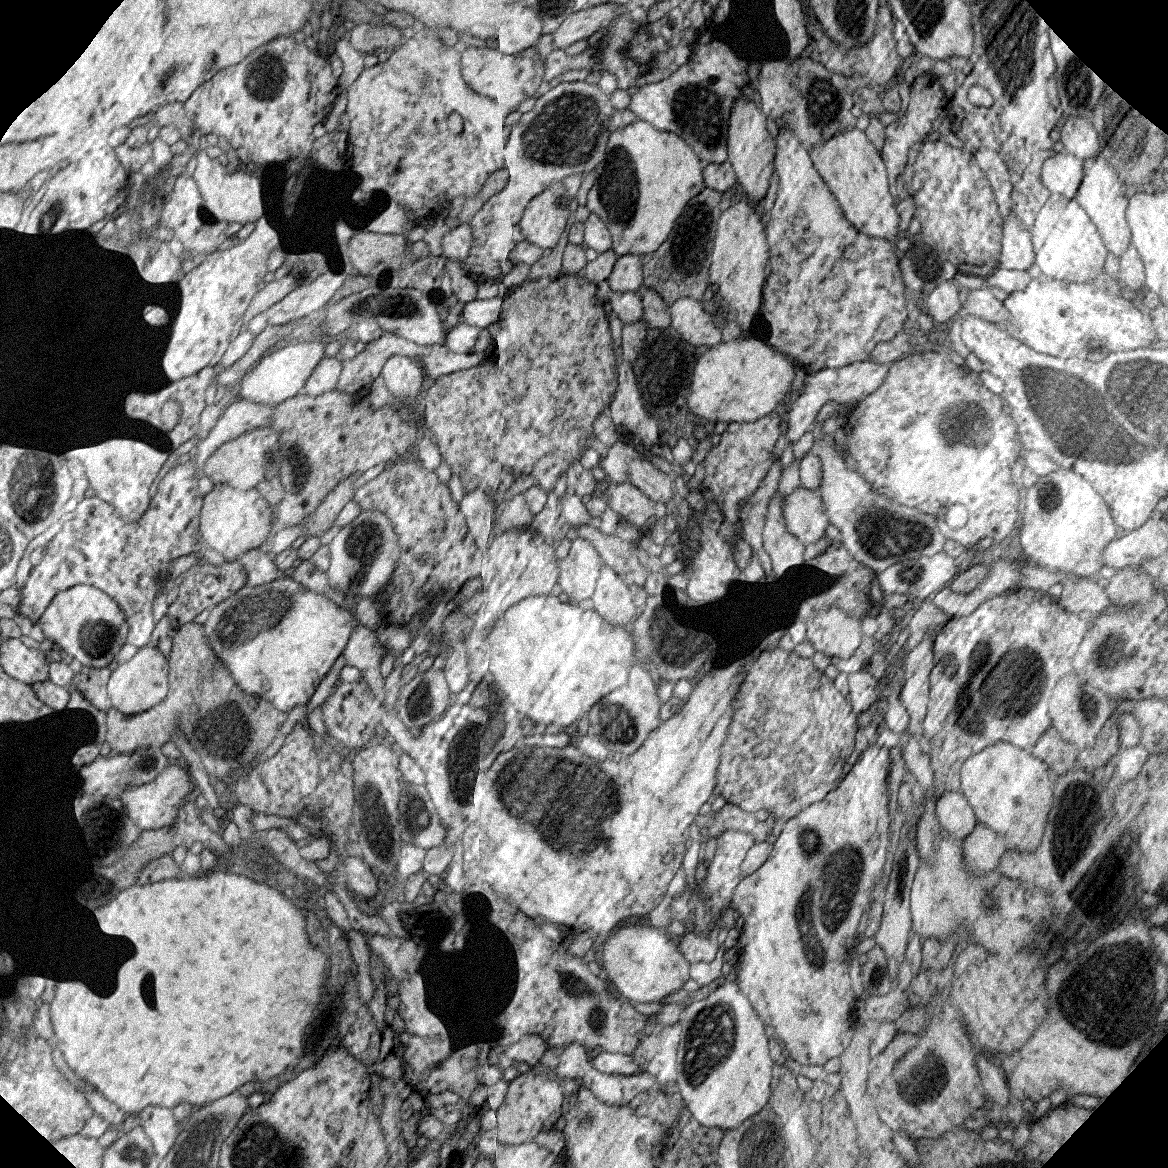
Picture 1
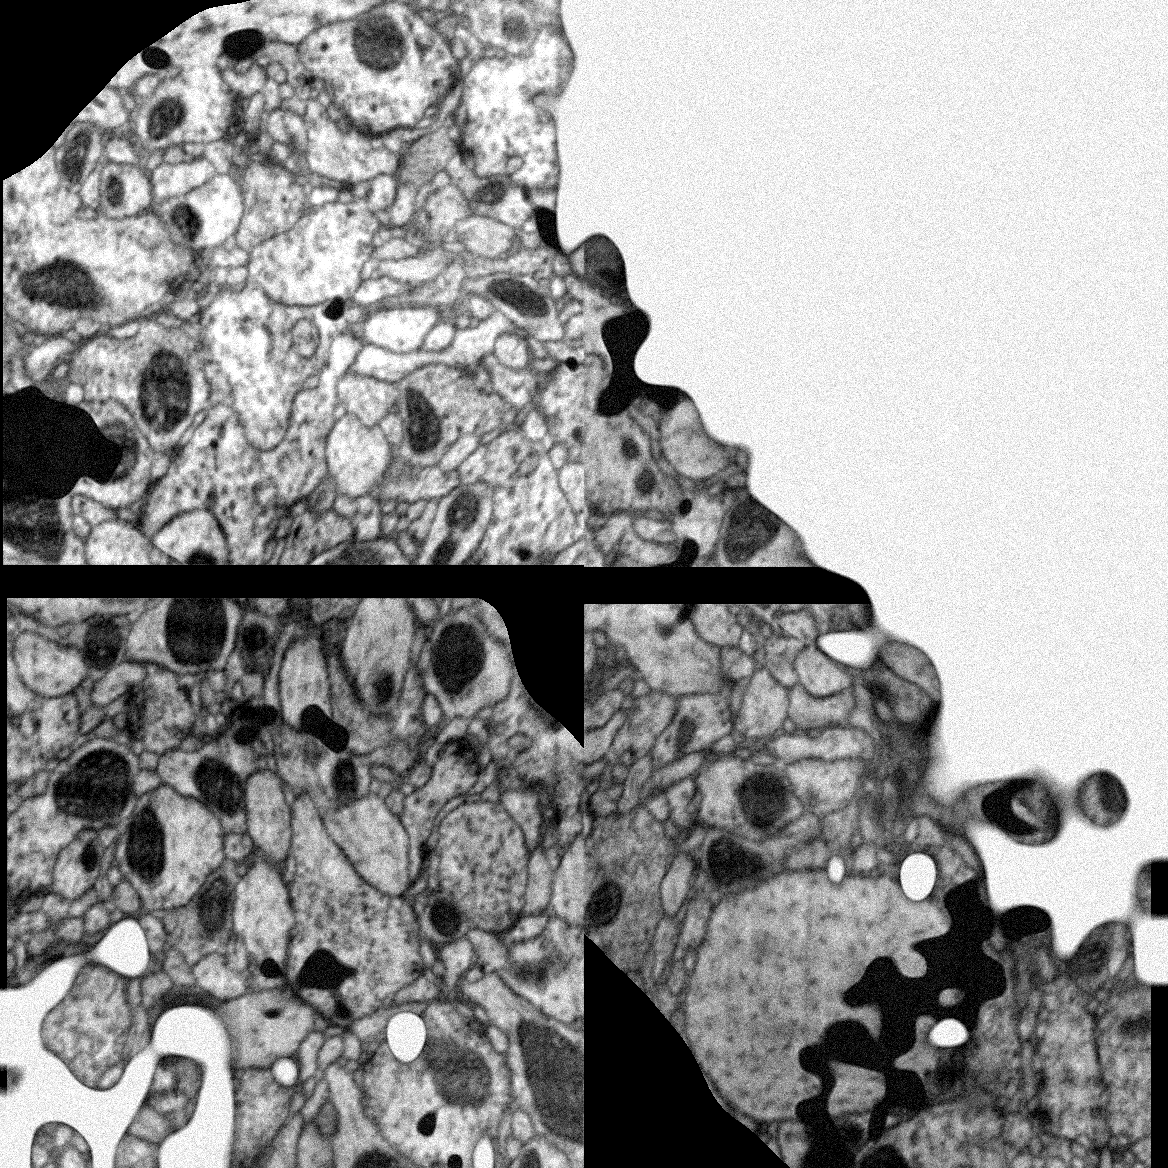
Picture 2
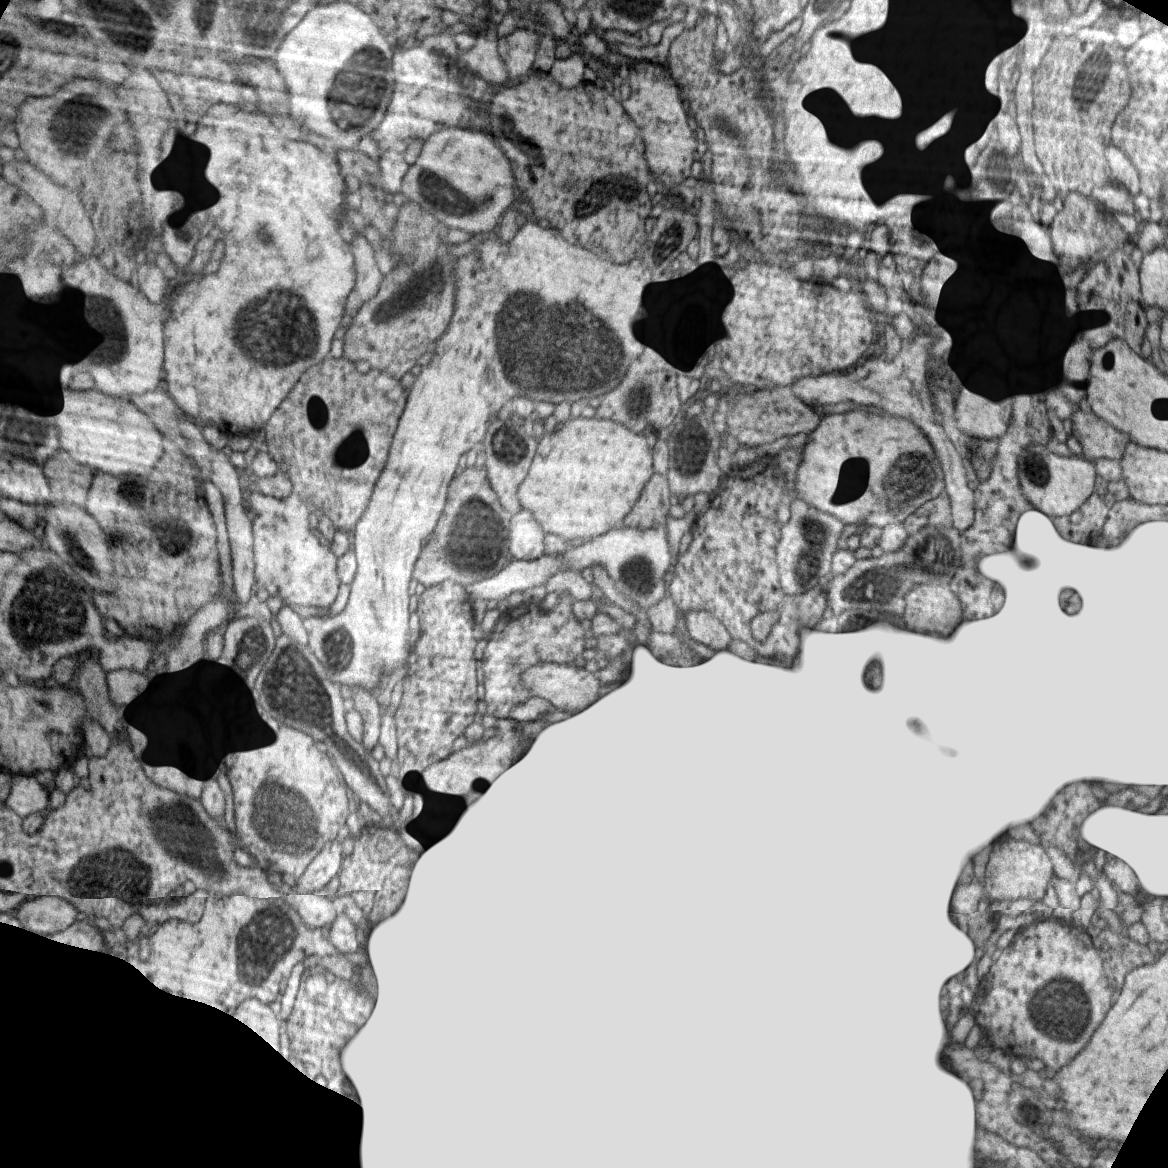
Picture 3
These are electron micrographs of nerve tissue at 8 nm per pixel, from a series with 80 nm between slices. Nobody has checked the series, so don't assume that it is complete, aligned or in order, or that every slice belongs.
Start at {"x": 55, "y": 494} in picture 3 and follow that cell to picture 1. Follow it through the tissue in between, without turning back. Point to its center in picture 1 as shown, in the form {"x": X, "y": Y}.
{"x": 1061, "y": 758}

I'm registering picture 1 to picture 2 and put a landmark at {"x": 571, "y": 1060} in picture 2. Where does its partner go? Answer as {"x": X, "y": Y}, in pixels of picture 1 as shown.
{"x": 1075, "y": 389}

